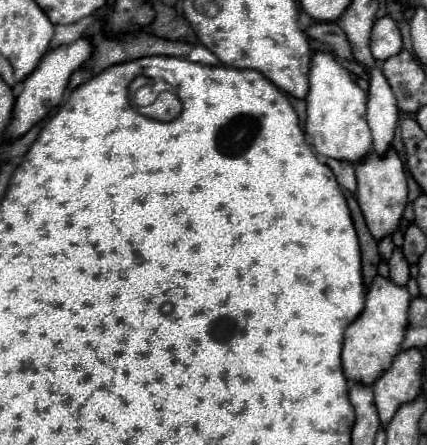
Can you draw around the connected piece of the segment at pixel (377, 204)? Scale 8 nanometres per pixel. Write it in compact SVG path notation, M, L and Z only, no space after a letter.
M389 149L385 157L371 153L365 157L365 161L355 165L355 175L357 175L357 201L373 239L381 241L383 237L393 235L399 229L399 221L403 219L403 211L408 201L407 174L403 161L393 149Z

